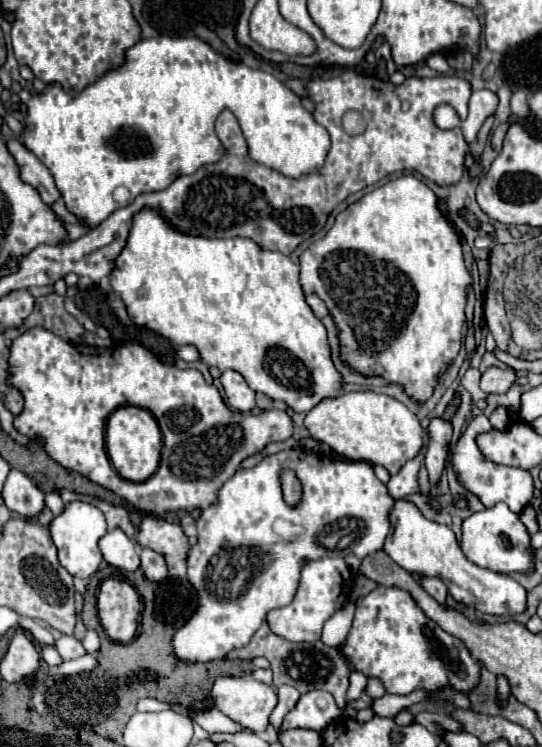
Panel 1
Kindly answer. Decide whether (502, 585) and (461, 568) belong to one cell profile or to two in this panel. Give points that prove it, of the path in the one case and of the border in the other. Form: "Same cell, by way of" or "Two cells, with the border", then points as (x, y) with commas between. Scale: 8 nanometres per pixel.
Same cell, by way of (468, 568)

